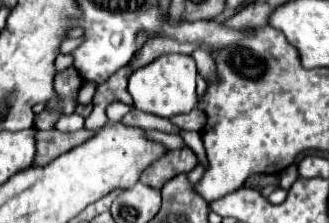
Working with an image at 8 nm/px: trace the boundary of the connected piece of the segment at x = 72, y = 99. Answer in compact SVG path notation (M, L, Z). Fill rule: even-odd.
M69 67L65 71L59 71L55 75L57 99L49 101L45 105L45 109L59 111L61 115L71 115L75 111L75 107L77 107L77 93L79 93L81 85L83 85L83 77L73 67Z

